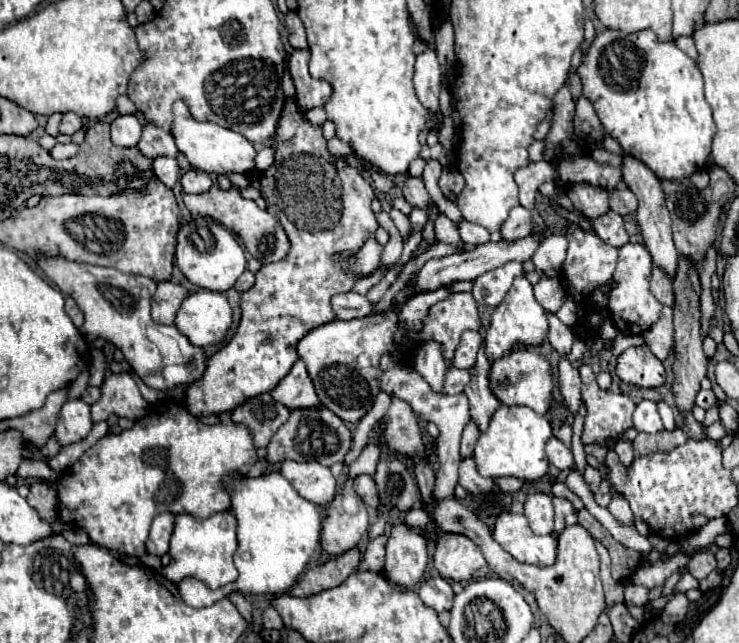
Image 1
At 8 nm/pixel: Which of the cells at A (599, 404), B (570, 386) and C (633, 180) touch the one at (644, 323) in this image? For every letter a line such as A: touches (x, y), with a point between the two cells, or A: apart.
A: apart
B: apart
C: touches (650, 253)

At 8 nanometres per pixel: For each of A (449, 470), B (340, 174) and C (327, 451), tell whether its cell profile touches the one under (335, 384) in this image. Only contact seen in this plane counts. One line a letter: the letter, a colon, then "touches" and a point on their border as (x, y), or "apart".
A: touches (380, 381)
B: touches (308, 333)
C: touches (335, 415)

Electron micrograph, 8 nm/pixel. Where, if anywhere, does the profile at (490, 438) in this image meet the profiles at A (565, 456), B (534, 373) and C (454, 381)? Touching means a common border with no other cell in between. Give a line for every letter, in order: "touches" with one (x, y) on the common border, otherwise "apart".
A: touches (546, 452)
B: touches (527, 406)
C: apart

